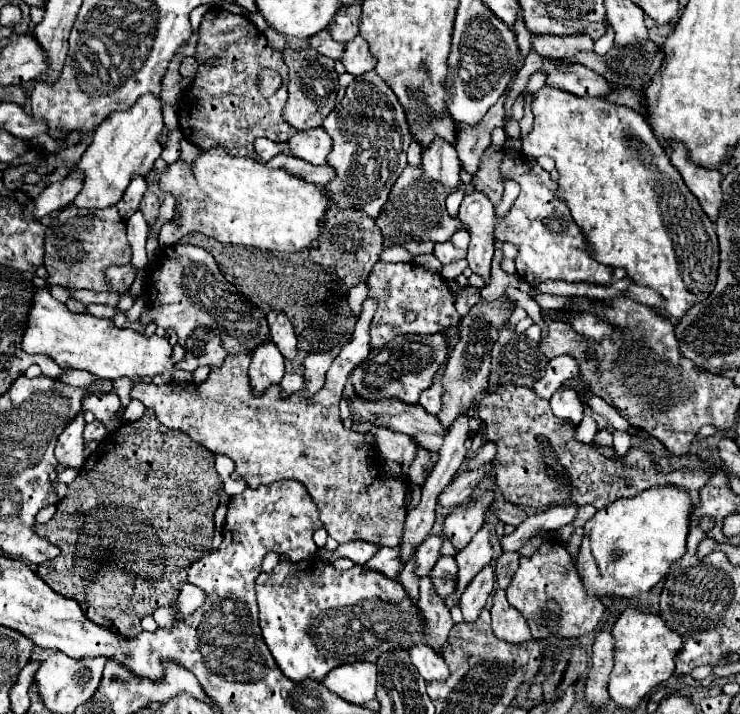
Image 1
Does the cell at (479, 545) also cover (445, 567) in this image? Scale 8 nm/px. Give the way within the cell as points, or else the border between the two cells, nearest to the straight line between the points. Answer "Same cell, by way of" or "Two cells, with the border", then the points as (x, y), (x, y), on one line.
Two cells, with the border (445, 598), (452, 598), (452, 596), (456, 594), (457, 590), (458, 565), (455, 556)

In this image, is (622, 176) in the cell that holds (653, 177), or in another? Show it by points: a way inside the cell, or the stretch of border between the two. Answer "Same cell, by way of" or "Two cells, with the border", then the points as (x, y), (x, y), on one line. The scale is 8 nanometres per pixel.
Same cell, by way of (638, 175)

